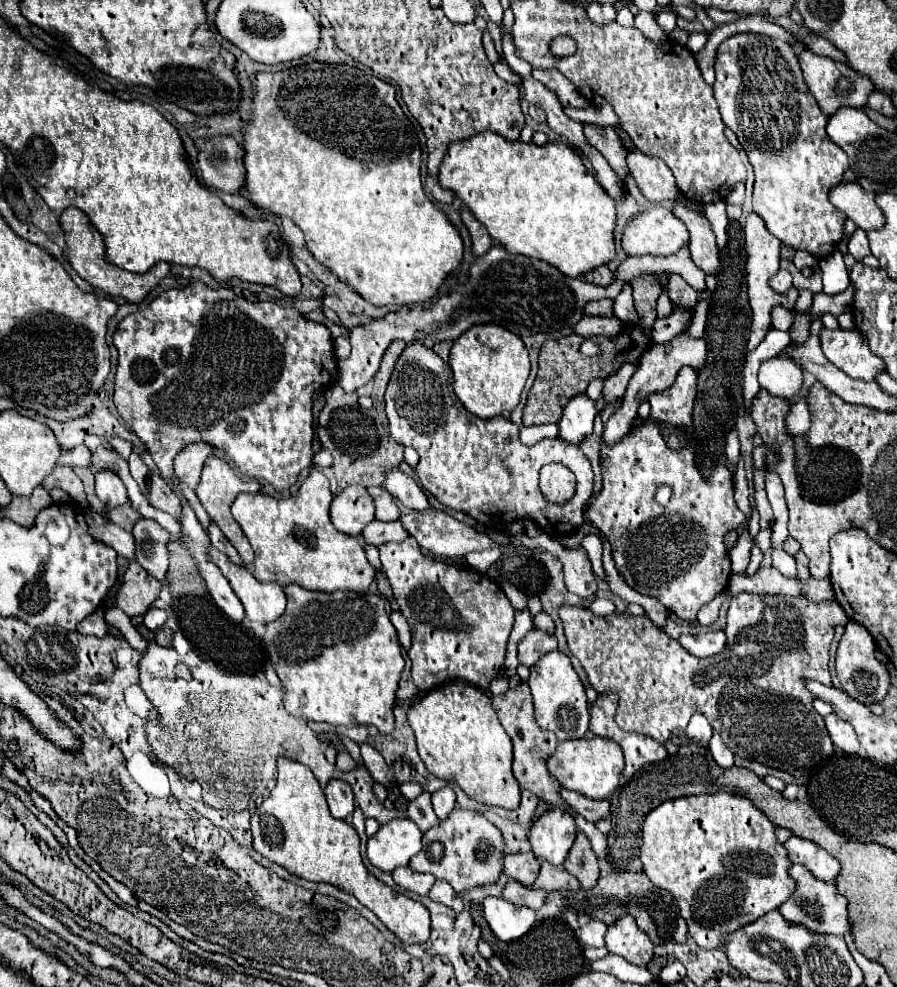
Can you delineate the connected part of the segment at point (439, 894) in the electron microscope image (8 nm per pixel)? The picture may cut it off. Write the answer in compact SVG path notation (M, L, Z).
M435 881L435 885L429 891L429 897L437 903L443 903L447 907L451 907L455 913L459 913L463 909L463 899L459 893L455 893L451 889L451 885L447 881Z

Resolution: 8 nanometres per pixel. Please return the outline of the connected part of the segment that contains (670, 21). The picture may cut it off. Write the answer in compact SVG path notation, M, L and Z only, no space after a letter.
M661 11L659 17L657 17L657 23L665 29L665 33L671 33L675 29L675 15L671 11Z

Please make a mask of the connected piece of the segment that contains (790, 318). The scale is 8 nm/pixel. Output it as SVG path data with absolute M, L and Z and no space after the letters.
M775 305L771 309L771 319L773 319L773 329L779 329L779 331L789 331L793 327L793 321L795 321L795 313L793 309L787 309L783 305Z

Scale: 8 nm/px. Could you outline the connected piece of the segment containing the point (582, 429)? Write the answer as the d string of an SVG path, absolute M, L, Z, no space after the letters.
M583 393L583 397L573 397L567 403L567 409L563 411L563 417L559 421L559 439L567 441L569 445L579 445L585 437L593 433L593 421L595 421L597 409L595 403Z

